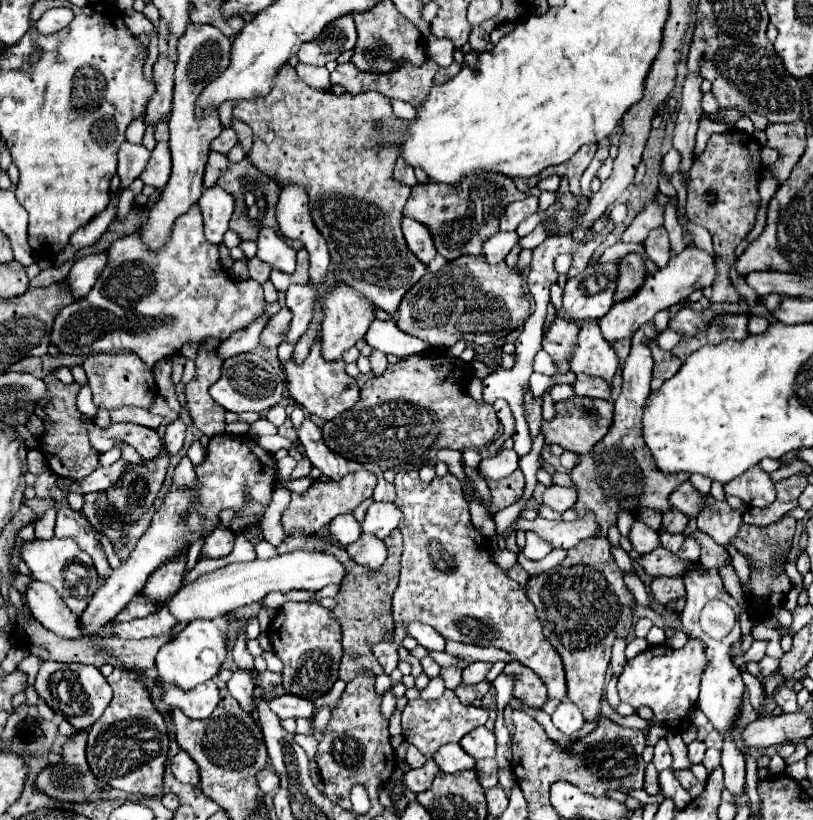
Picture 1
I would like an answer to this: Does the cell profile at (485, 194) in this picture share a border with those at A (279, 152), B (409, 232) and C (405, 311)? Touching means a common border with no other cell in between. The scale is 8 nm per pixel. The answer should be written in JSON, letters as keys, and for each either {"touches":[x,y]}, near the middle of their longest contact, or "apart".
{"A":{"touches":[406,202]},"B":{"touches":[426,229]},"C":{"touches":[463,255]}}

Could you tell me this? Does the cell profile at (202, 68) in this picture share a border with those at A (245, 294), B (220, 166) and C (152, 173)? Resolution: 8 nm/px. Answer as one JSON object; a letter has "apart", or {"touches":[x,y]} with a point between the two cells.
{"A":{"touches":[170,232]},"B":{"touches":[204,169]},"C":{"touches":[171,165]}}

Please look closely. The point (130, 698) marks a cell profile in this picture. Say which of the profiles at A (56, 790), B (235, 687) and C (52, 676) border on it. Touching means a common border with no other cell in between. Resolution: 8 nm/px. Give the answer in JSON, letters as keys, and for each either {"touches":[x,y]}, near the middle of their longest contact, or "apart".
{"A":{"touches":[88,763]},"B":"apart","C":{"touches":[107,705]}}

